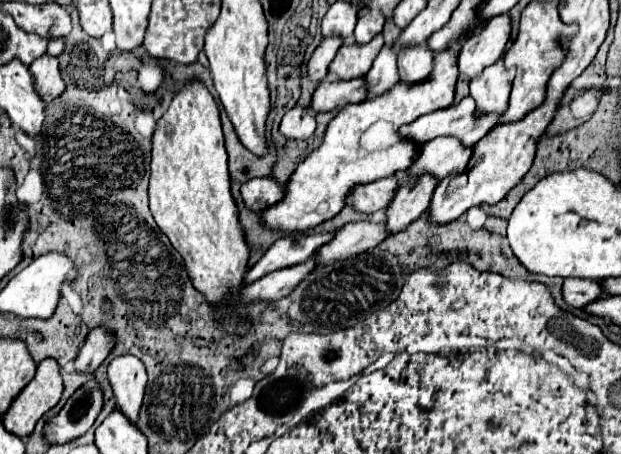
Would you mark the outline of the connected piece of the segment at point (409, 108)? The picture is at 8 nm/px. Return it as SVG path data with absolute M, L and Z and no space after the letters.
M452 42L448 48L434 52L434 66L424 82L398 82L392 86L392 90L380 94L380 98L368 98L362 104L344 106L328 124L322 144L312 150L292 174L290 182L286 184L284 200L264 212L268 226L284 232L304 232L334 218L344 208L348 194L356 186L408 170L418 158L420 144L402 138L400 128L454 102L460 48L462 42Z

